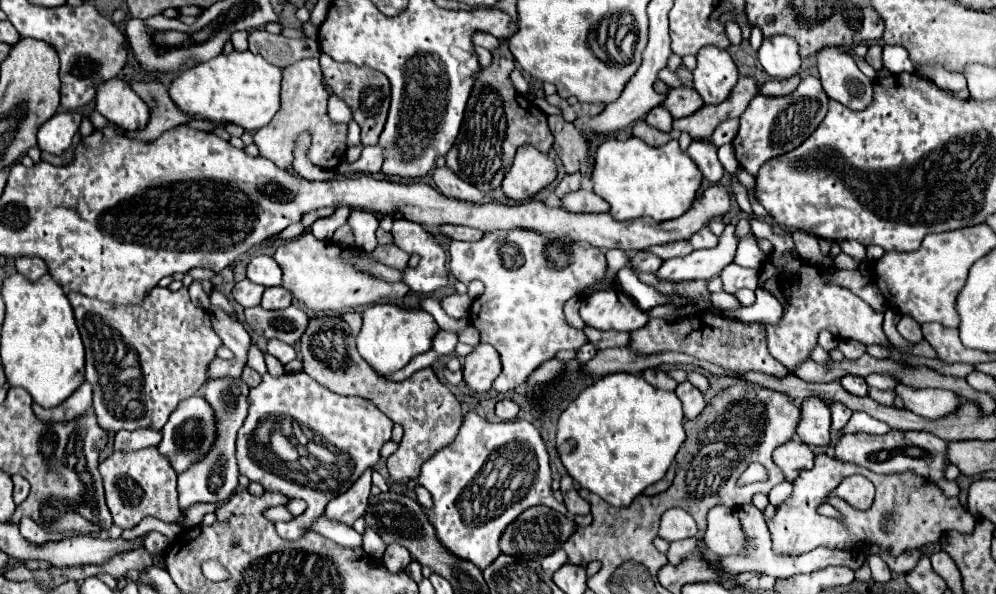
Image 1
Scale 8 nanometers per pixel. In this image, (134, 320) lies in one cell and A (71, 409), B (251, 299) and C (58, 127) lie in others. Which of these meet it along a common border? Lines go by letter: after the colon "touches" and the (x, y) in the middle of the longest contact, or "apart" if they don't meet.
A: touches (92, 391)
B: apart
C: apart

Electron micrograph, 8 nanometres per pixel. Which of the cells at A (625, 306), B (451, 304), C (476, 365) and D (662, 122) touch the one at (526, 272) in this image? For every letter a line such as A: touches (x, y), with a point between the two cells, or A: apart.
A: touches (588, 292)
B: touches (470, 307)
C: touches (499, 359)
D: apart

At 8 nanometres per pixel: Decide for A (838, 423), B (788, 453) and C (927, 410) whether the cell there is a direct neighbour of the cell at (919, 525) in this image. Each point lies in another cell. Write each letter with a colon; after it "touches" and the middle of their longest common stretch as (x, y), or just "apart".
A: apart
B: touches (805, 469)
C: apart

